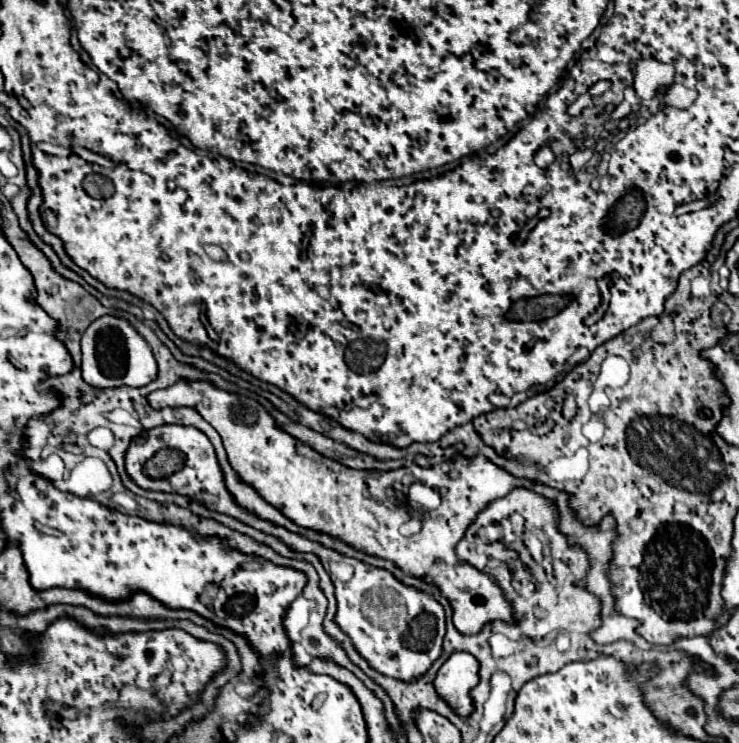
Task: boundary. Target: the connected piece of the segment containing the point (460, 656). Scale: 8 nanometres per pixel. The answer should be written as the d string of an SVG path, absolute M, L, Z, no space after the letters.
M455 652L447 660L433 682L441 700L459 716L467 718L475 710L471 690L479 684L479 662L467 657L466 652Z

